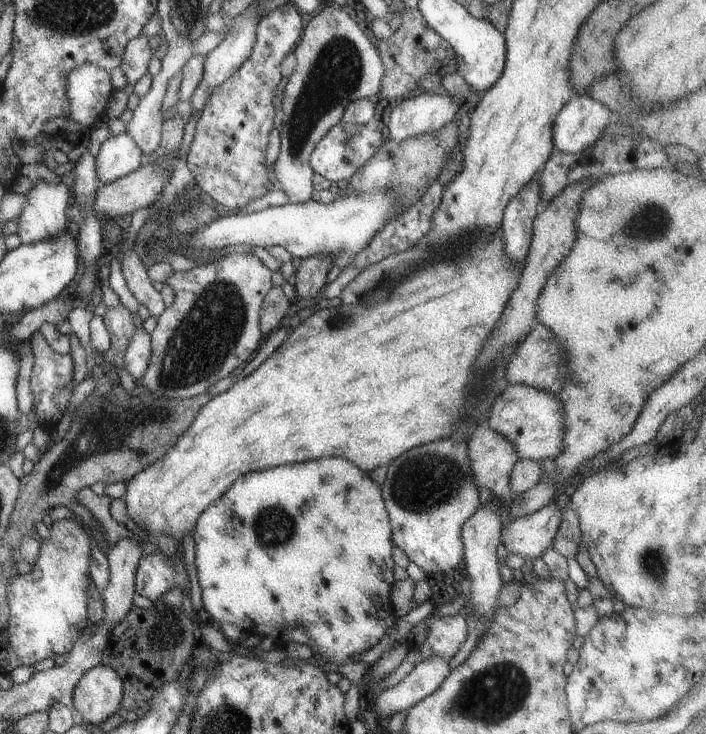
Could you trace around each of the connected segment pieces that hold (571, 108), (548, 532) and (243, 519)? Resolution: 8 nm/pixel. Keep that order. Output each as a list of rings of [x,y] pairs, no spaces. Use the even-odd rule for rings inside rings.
[[[586,94],[574,95],[552,124],[554,150],[576,153],[593,146],[613,120],[614,113],[602,102]]]
[[[554,502],[546,504],[534,514],[504,522],[502,543],[508,553],[534,560],[553,547],[560,522],[562,511]]]
[[[320,458],[312,462],[284,464],[244,474],[200,514],[193,535],[196,544],[196,570],[202,587],[204,609],[218,621],[218,626],[226,621],[236,625],[242,632],[253,633],[261,638],[271,637],[275,644],[278,640],[286,639],[297,644],[308,644],[320,661],[334,662],[338,666],[354,662],[356,655],[371,650],[388,634],[390,628],[397,626],[398,618],[391,600],[391,590],[395,584],[395,564],[391,551],[395,545],[389,515],[382,500],[381,486],[373,482],[368,473],[354,466],[350,460]]]

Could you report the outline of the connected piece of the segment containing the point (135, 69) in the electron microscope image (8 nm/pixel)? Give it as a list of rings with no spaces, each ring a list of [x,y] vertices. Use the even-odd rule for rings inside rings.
[[[144,34],[137,35],[125,47],[120,68],[124,71],[128,83],[135,85],[149,71],[148,66],[154,56],[148,43],[149,38]]]

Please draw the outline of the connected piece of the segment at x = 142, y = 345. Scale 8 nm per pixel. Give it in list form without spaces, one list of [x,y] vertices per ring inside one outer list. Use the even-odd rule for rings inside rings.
[[[143,328],[137,330],[124,354],[124,368],[134,377],[136,383],[142,382],[152,356],[151,335]]]

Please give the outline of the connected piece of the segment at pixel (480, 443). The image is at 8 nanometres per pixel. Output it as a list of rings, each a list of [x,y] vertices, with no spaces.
[[[481,420],[478,423],[466,444],[470,468],[472,468],[472,476],[474,476],[474,486],[476,486],[479,491],[482,490],[482,488],[490,489],[493,497],[496,499],[513,502],[515,496],[510,490],[509,474],[512,473],[514,464],[519,460],[514,444],[508,442],[502,434],[490,430],[485,420]]]

